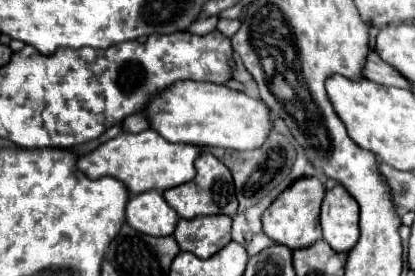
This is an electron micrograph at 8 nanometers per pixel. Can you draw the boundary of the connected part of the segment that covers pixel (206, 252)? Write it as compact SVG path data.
M197 216L193 220L179 220L173 232L181 250L193 252L205 260L217 254L231 242L231 218L229 216Z

